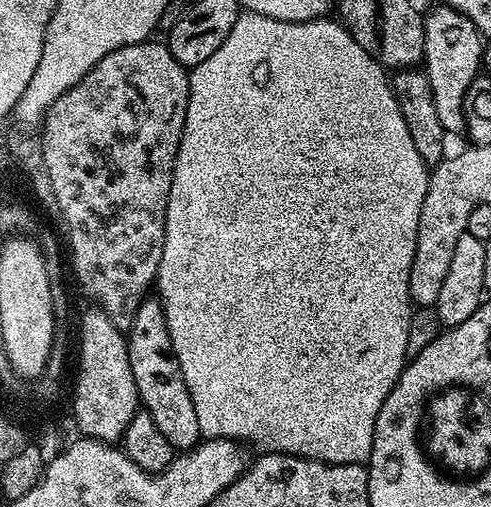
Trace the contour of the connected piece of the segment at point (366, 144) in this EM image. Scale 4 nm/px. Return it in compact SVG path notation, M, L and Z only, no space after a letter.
M324 17L313 23L289 23L282 28L283 35L278 35L275 31L269 32L268 35L232 33L229 37L225 37L221 49L217 49L217 53L213 53L209 61L201 61L201 65L190 68L191 92L183 136L175 158L173 185L169 189L165 249L161 253L157 298L165 309L165 321L169 325L169 337L173 341L173 353L181 365L181 377L185 377L189 397L193 397L193 409L197 409L197 425L201 425L201 436L209 439L234 439L252 448L260 447L258 450L263 453L299 455L303 459L316 459L322 463L366 464L370 460L373 449L373 429L377 425L377 413L381 413L381 405L385 405L385 397L389 397L393 385L399 380L399 375L409 359L407 353L409 321L413 310L409 293L409 269L413 265L413 253L417 249L417 225L421 221L421 201L425 201L429 164L413 146L413 137L409 137L405 117L401 117L401 109L397 105L395 93L391 90L391 80L383 64L353 39L342 22L335 19L334 21L331 17Z

